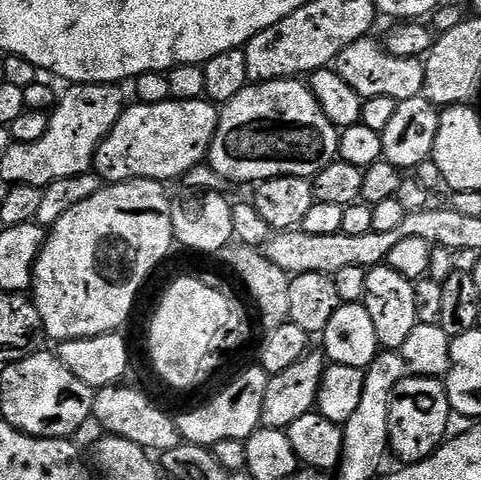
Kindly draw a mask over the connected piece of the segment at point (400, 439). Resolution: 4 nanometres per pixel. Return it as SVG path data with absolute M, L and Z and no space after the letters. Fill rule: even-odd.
M407 375L395 387L389 412L389 447L401 463L421 461L446 440L451 410L445 382L439 377Z

